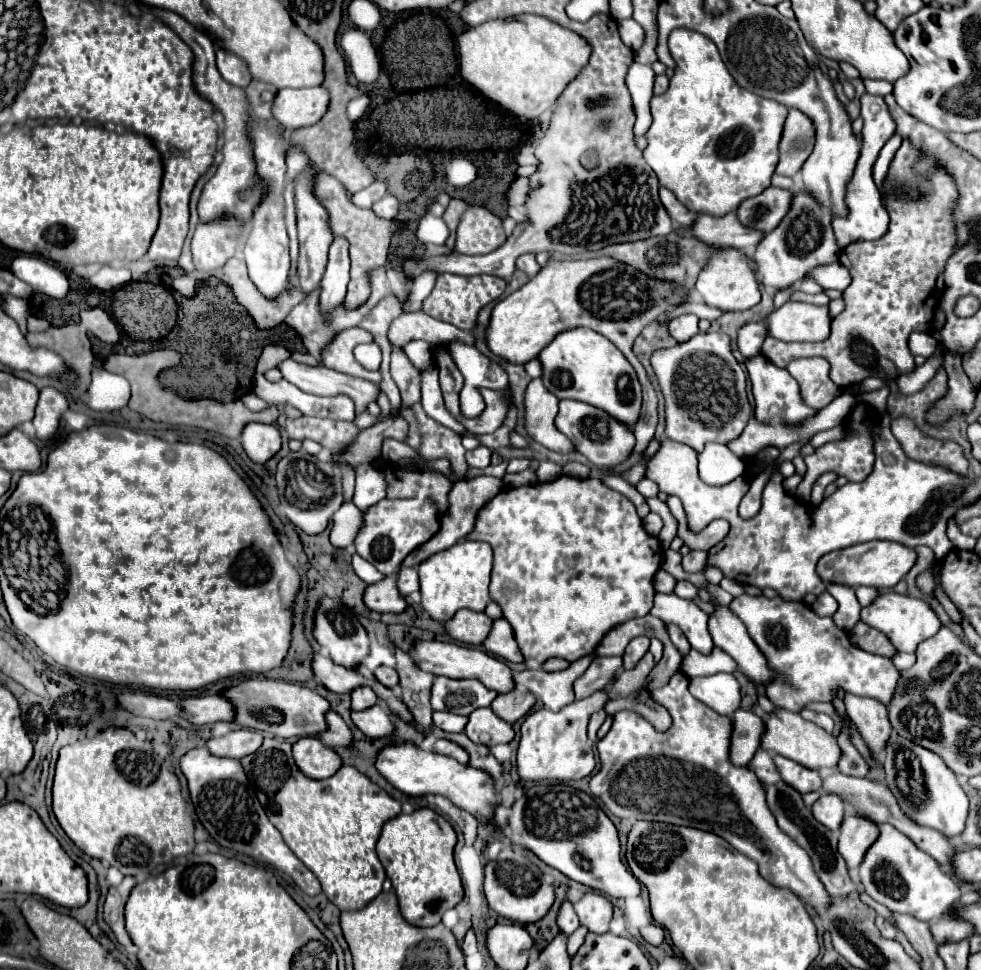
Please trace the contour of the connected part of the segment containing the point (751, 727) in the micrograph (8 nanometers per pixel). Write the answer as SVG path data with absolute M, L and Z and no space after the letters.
M736 710L732 720L734 720L734 732L732 732L730 760L736 766L746 766L760 748L760 740L764 734L764 720L748 710Z

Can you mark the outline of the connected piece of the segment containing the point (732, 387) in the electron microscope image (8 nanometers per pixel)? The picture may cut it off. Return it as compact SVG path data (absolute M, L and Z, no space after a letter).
M724 332L696 334L692 340L654 352L652 366L666 398L666 436L702 452L706 442L730 444L748 420L752 406L746 396L746 372L732 356L730 336Z

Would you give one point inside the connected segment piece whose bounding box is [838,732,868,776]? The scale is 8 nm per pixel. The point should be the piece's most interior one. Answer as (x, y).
(852, 763)

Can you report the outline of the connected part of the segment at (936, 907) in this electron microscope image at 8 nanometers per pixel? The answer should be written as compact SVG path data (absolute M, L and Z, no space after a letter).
M882 824L878 840L868 848L866 858L860 864L860 880L866 894L876 902L884 904L892 912L912 914L924 922L940 920L962 896L958 882L946 874L946 870L926 852L916 848L908 836L892 828L892 824Z

